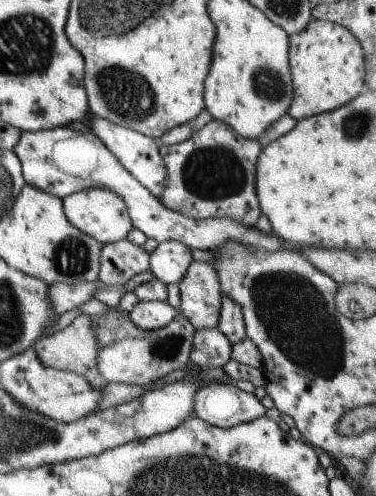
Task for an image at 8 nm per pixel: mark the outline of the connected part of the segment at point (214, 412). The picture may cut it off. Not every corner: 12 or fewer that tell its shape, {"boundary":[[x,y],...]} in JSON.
{"boundary":[[200,384],[193,416],[219,428],[262,417],[253,393]]}

